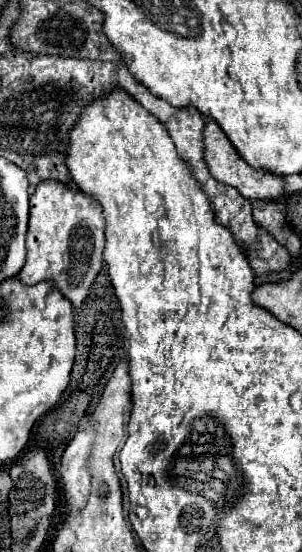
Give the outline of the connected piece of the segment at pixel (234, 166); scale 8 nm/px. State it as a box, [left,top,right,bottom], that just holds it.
[203,120,283,200]

